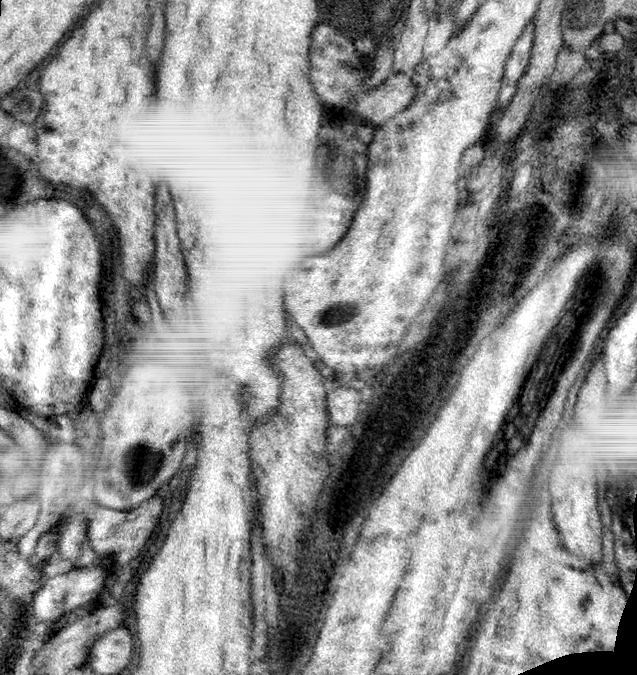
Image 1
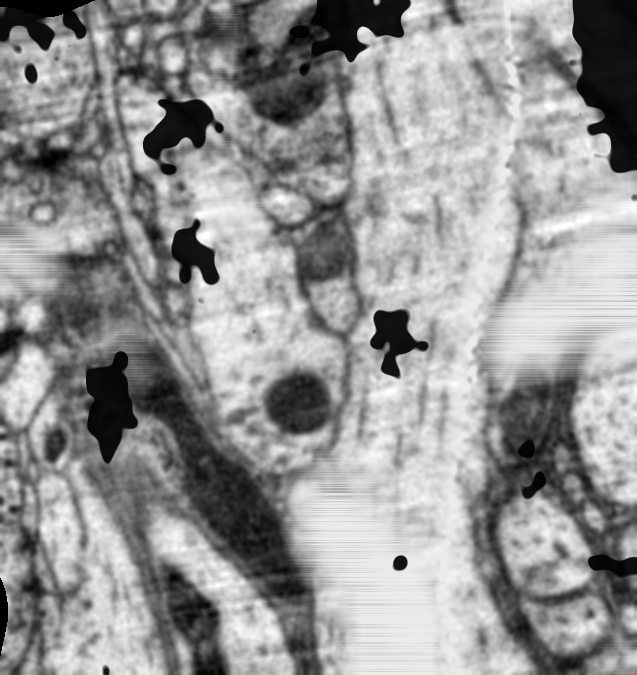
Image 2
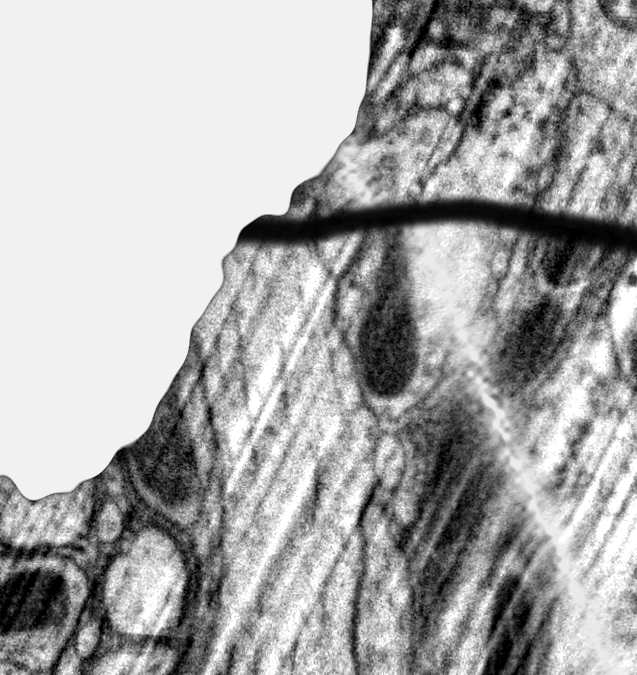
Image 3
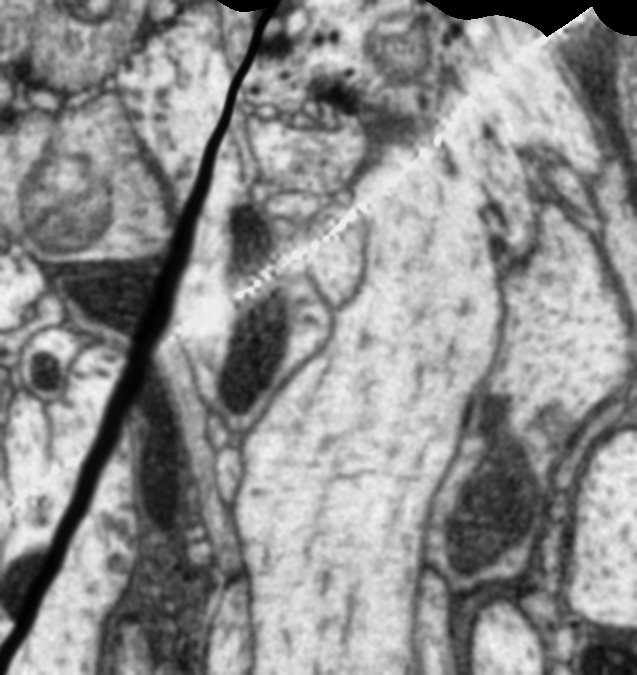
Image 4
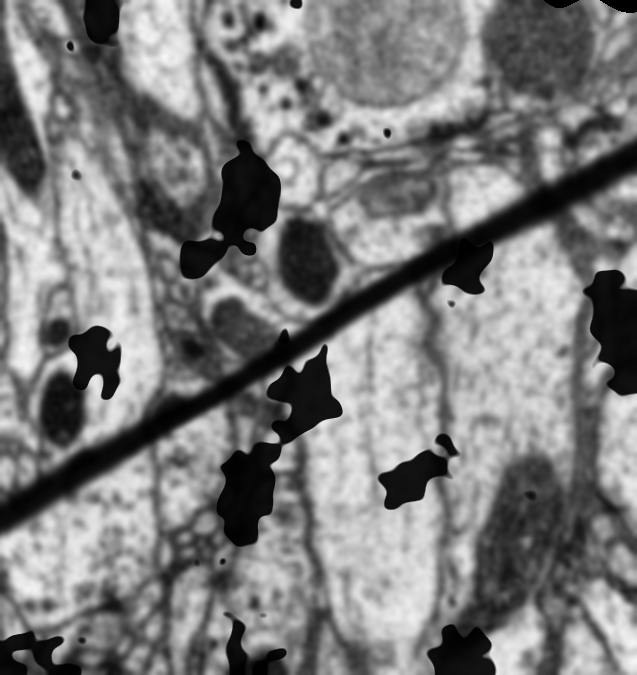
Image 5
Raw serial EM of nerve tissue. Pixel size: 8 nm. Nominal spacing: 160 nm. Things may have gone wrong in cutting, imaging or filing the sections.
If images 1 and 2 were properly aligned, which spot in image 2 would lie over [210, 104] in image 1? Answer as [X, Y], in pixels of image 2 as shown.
[456, 214]

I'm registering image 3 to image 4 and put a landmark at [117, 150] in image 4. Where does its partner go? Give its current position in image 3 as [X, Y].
[579, 155]

